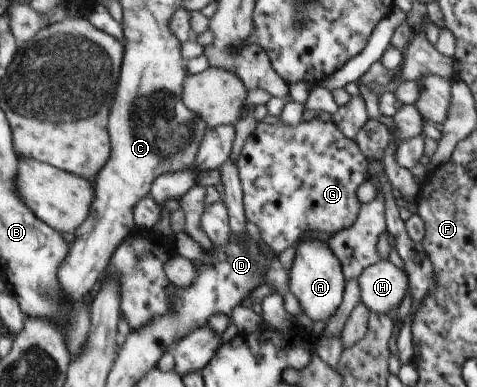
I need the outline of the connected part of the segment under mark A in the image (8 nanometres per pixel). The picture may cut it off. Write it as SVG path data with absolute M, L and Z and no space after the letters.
M315 238L301 239L296 244L294 258L288 274L288 292L298 300L301 310L311 320L327 320L339 310L343 292L343 275L340 262L331 252L328 244Z

